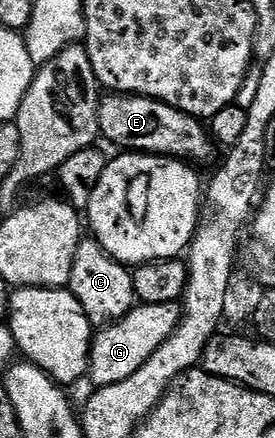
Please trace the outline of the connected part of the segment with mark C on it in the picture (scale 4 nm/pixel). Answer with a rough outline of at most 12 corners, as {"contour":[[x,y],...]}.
{"contour":[[96,239],[75,251],[68,289],[94,327],[135,308],[133,275]]}

